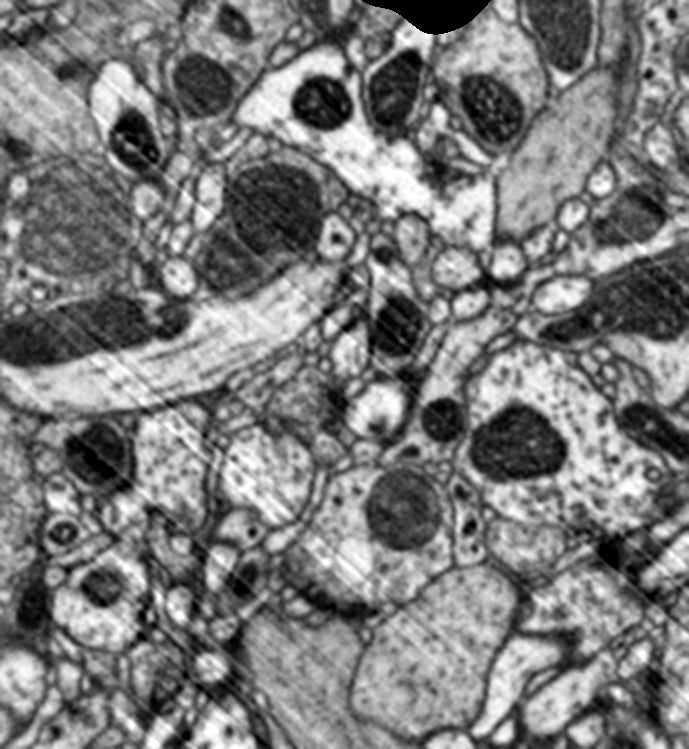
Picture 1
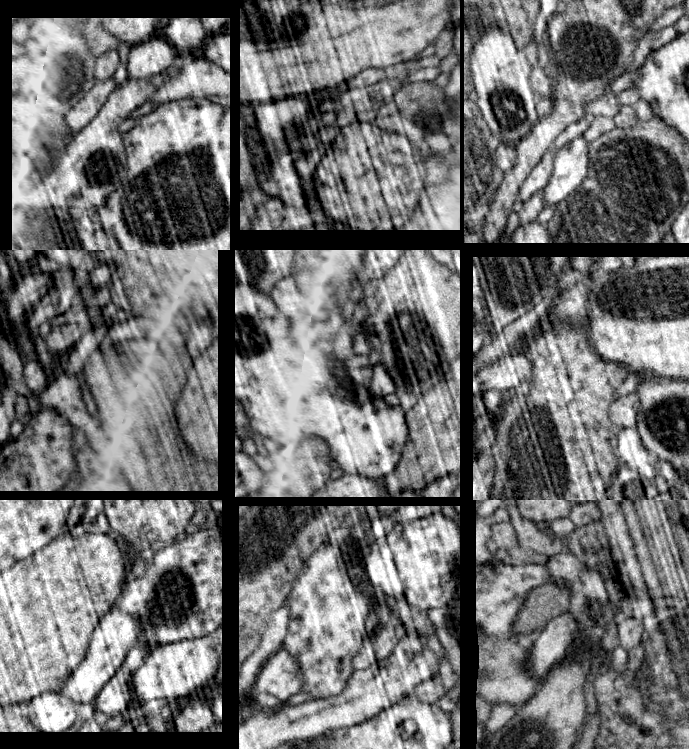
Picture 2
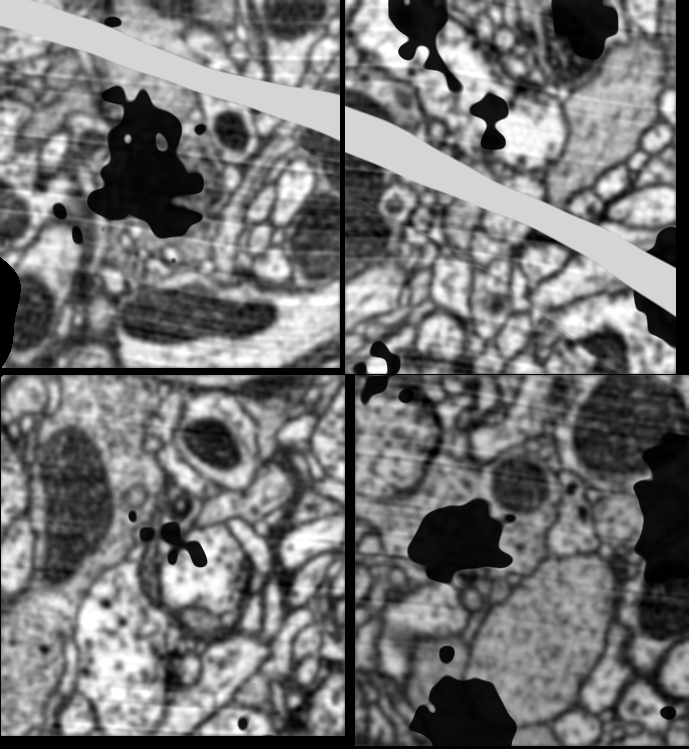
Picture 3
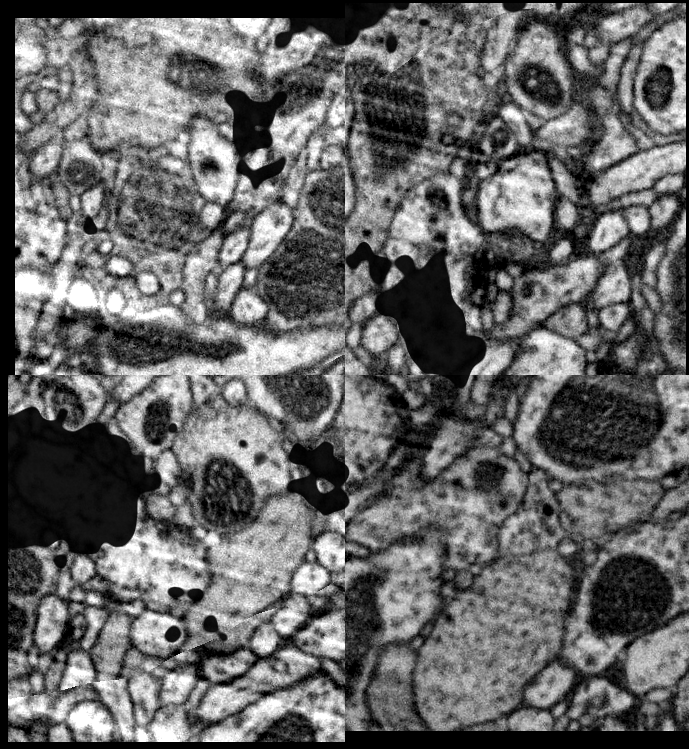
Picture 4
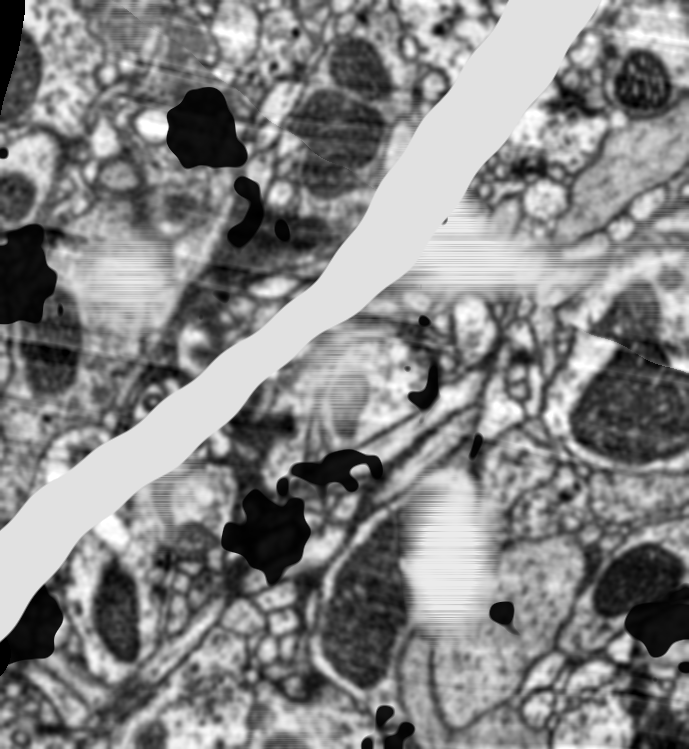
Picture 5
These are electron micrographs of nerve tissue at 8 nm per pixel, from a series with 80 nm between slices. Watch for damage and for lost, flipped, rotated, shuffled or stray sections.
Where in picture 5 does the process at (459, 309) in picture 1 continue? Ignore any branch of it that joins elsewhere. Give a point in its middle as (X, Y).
(594, 247)

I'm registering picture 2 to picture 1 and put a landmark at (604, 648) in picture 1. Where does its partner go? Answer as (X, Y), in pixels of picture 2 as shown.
(216, 628)

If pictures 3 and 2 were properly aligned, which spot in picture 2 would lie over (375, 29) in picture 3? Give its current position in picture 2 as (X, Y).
(673, 84)

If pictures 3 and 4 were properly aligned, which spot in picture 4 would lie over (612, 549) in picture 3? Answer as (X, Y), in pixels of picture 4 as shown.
(579, 539)

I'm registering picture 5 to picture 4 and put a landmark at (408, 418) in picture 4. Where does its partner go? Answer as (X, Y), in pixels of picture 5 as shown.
(442, 383)

